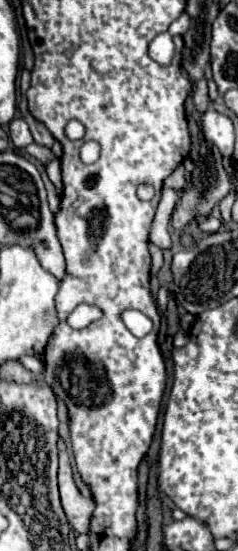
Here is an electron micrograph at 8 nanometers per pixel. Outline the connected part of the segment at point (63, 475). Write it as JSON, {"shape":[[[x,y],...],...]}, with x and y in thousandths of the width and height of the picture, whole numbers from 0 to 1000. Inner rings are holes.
{"shape":[[[248,799],[248,897],[256,897],[256,918],[273,926],[298,958],[315,966],[374,966],[374,947],[399,926],[399,911],[349,904],[332,886],[315,882],[265,799]]]}

